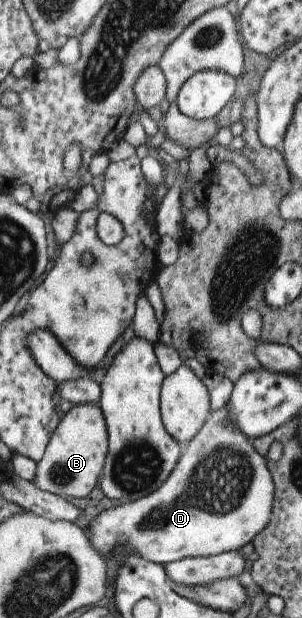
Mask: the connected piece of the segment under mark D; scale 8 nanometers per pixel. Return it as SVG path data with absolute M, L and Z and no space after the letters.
M226 404L221 405L218 409L211 410L211 413L207 415L198 433L194 435L188 444L183 446L176 465L174 465L170 475L162 482L162 485L158 486L158 489L137 500L116 503L114 506L100 512L100 515L95 515L89 521L87 531L84 529L90 547L93 548L95 552L98 552L99 555L104 555L104 557L110 557L116 549L122 549L122 551L126 551L128 554L135 554L146 561L164 566L170 562L181 560L182 558L208 557L224 552L239 551L245 543L251 542L257 533L267 524L273 500L273 483L269 469L265 464L266 459L254 449L252 441L249 437L246 437L245 433L235 428L230 422L226 422L228 417L229 413L227 412Z

